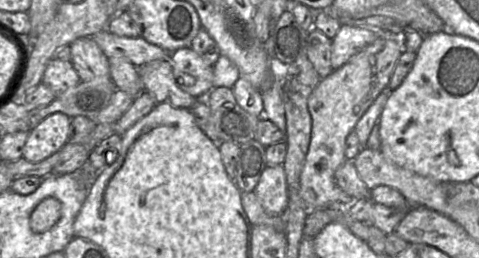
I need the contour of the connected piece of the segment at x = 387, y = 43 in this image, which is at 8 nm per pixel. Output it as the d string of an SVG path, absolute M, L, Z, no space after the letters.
M406 32L381 33L381 37L322 79L308 98L312 118L311 141L300 175L300 195L308 205L308 213L328 206L350 206L354 201L335 181L336 170L346 160L347 136L380 93L388 87L395 66L406 51Z

